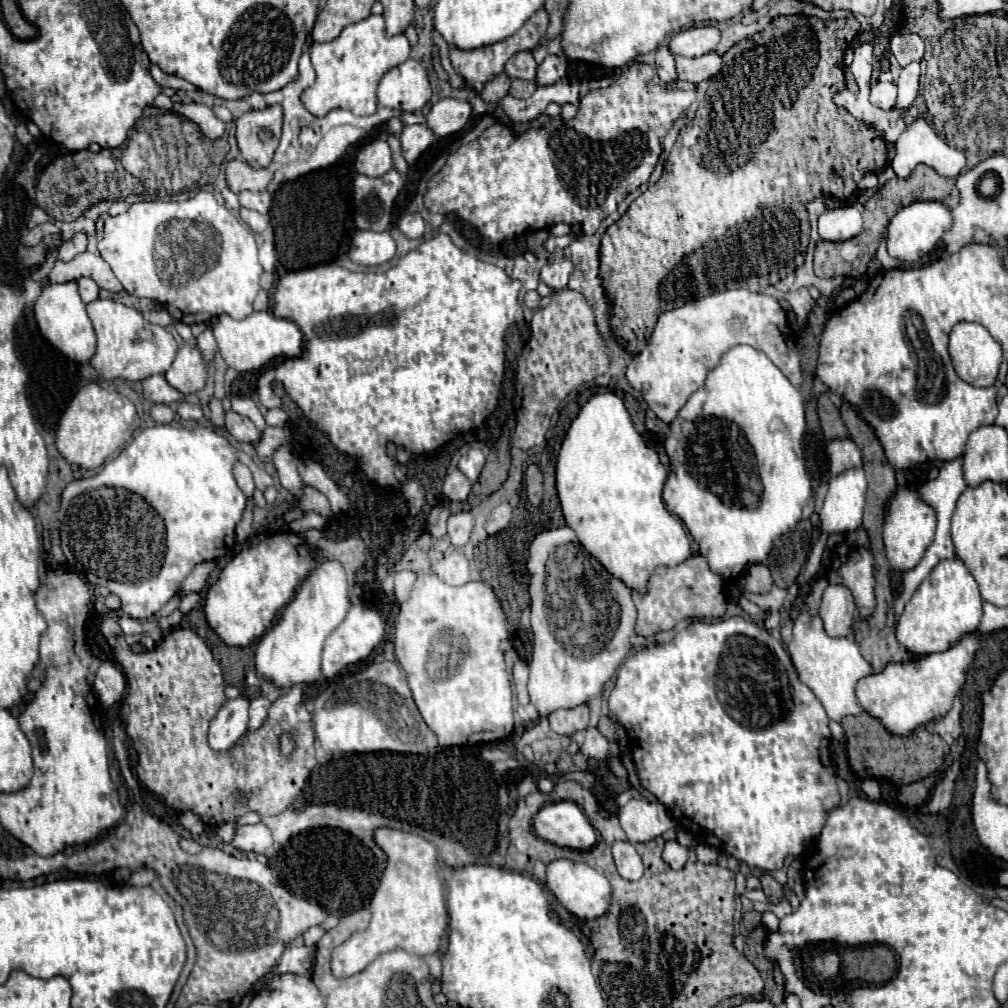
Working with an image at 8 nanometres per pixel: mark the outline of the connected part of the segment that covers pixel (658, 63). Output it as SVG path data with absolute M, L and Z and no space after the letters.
M659 46L657 48L657 56L655 56L655 68L657 68L657 74L659 78L667 84L671 80L677 78L675 74L675 62L673 62L673 54L667 46Z

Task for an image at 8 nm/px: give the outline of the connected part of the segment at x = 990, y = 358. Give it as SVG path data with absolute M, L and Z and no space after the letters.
M975 322L955 324L949 336L949 354L953 360L955 372L965 382L976 387L989 387L996 381L1003 358L1002 348L981 324L975 324Z

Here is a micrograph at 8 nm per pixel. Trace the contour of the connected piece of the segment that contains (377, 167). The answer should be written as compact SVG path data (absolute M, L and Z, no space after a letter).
M375 140L367 144L365 148L359 150L355 158L355 172L369 178L383 176L391 168L393 168L393 160L391 160L391 150L387 140Z

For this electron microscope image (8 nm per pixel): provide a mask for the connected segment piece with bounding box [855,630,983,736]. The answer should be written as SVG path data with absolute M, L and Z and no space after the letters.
M975 630L975 632L963 634L945 652L935 652L935 654L919 656L919 658L909 660L909 662L889 662L881 672L873 672L873 674L861 678L857 682L855 696L857 696L859 704L865 708L865 712L871 718L879 720L889 734L911 736L917 728L923 728L929 722L943 718L953 708L953 700L955 700L957 692L961 690L961 686L965 684L965 674L967 674L971 662L975 660L975 652L981 648L981 642L983 642L983 634L979 634Z

